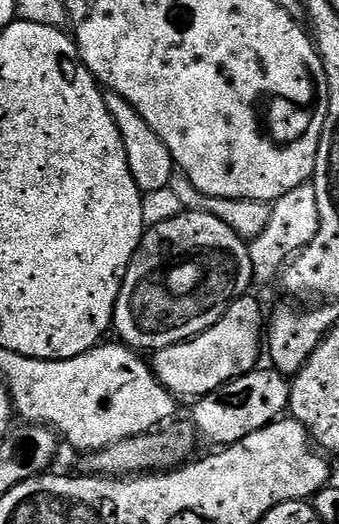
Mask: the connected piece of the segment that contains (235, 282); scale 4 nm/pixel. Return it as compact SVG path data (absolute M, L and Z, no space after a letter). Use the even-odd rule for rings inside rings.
M200 246L176 256L166 258L160 266L152 268L140 280L130 272L124 277L124 283L118 292L116 312L114 315L114 330L117 330L119 341L123 345L137 351L155 352L160 349L170 348L189 338L206 332L222 317L223 312L236 298L247 295L253 285L252 268L248 264L248 252L238 252L236 248L222 248L222 246Z

